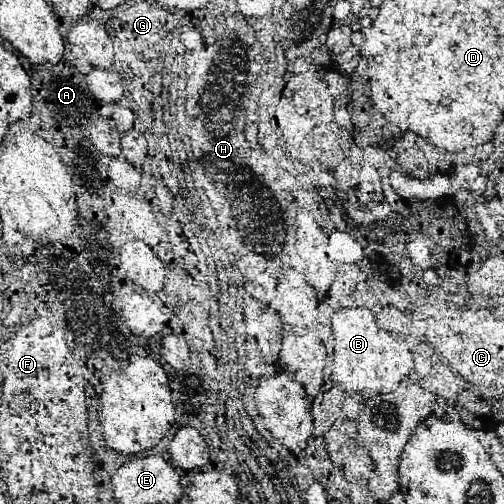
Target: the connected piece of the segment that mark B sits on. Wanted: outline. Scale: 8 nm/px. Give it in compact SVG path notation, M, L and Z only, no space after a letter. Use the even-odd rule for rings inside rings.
M343 308L331 314L331 328L335 336L331 378L337 386L349 392L359 392L363 400L375 394L393 392L411 372L413 356L405 342L383 332L375 324L375 316L367 308Z

